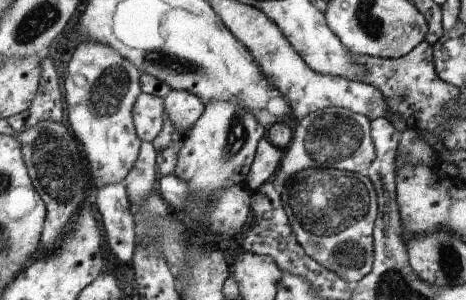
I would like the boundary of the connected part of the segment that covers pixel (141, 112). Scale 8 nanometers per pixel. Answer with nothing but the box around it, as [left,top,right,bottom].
[133,93,164,142]

